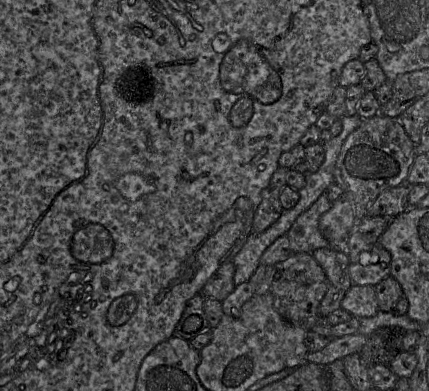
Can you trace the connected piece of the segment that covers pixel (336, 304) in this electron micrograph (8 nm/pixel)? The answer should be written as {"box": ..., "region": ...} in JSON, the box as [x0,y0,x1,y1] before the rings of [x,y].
{"box":[312,247,352,317],"region":[[[323,247],[312,253],[322,267],[329,282],[328,290],[319,307],[319,314],[327,317],[341,308],[341,302],[352,286],[350,279],[350,259],[344,248]]]}

